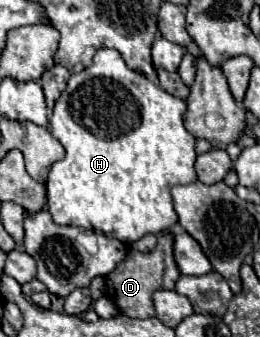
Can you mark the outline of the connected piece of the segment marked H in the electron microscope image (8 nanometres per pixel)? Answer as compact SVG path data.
M101 48L95 58L93 58L93 64L87 66L85 70L73 74L69 78L69 84L65 88L65 92L57 98L55 102L55 108L53 108L53 116L51 116L51 134L63 144L65 148L65 158L55 162L51 166L51 172L47 176L47 182L45 182L45 188L47 188L47 206L49 206L49 212L55 220L55 224L61 224L61 226L77 226L77 228L85 228L85 230L97 230L109 238L117 238L125 244L135 244L141 236L153 232L153 234L161 234L165 230L169 230L173 224L177 224L177 216L175 216L175 210L173 210L173 200L171 200L171 188L175 184L189 184L189 182L195 182L197 176L195 176L195 138L185 130L183 126L183 112L187 110L185 102L181 98L175 98L171 96L169 92L165 92L161 86L153 84L151 80L147 80L143 74L127 68L127 64L123 64L123 58L119 56L119 52L115 50L109 50L109 48Z

